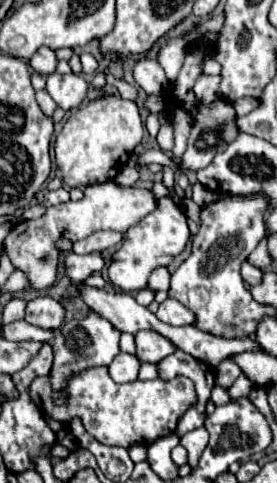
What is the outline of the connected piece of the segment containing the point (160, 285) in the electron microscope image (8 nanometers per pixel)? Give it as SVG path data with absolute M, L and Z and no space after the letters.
M157 267L157 269L151 271L147 287L153 289L153 291L161 291L161 289L167 291L167 289L169 289L169 279L171 279L169 269L167 269L167 267Z

